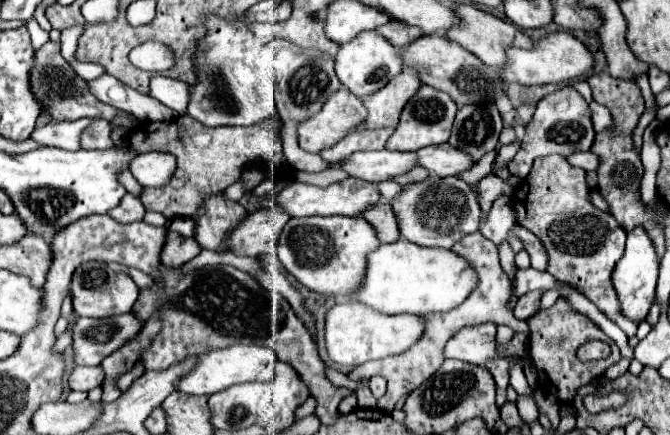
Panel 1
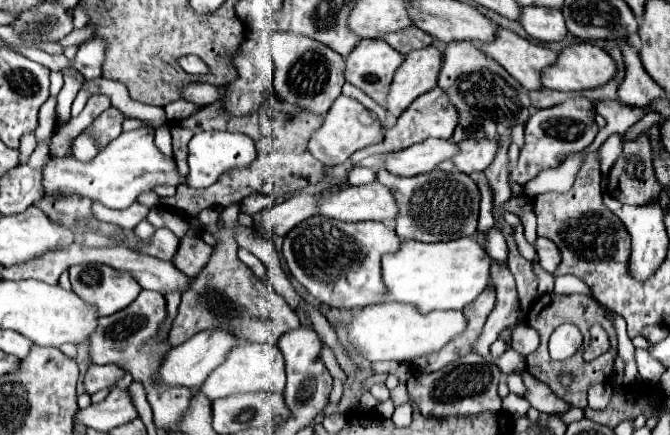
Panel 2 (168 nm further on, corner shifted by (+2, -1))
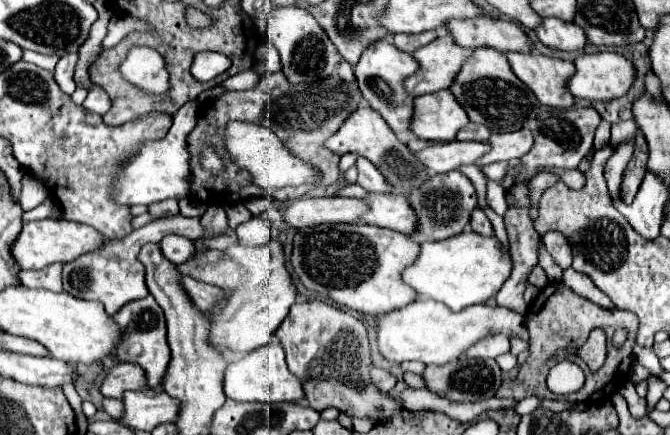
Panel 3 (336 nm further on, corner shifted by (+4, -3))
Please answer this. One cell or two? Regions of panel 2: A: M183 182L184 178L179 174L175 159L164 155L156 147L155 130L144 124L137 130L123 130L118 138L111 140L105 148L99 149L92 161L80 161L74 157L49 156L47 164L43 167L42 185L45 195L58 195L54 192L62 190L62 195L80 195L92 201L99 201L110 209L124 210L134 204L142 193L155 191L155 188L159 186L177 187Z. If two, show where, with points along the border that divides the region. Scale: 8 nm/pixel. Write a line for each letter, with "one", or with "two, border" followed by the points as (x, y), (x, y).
A: one

